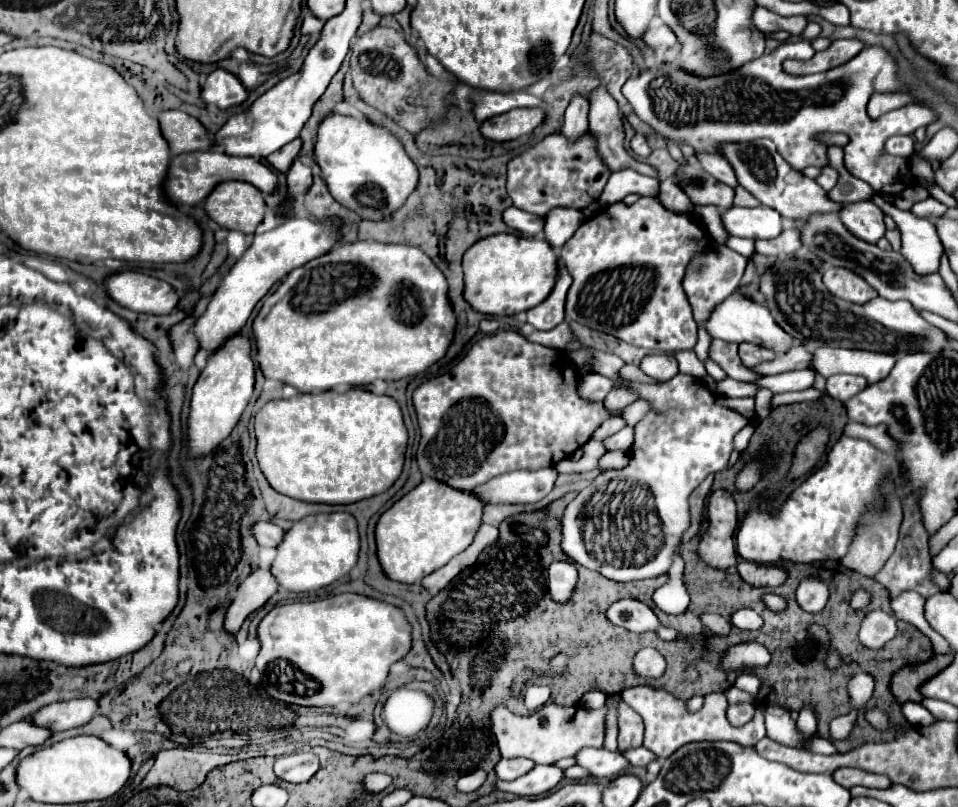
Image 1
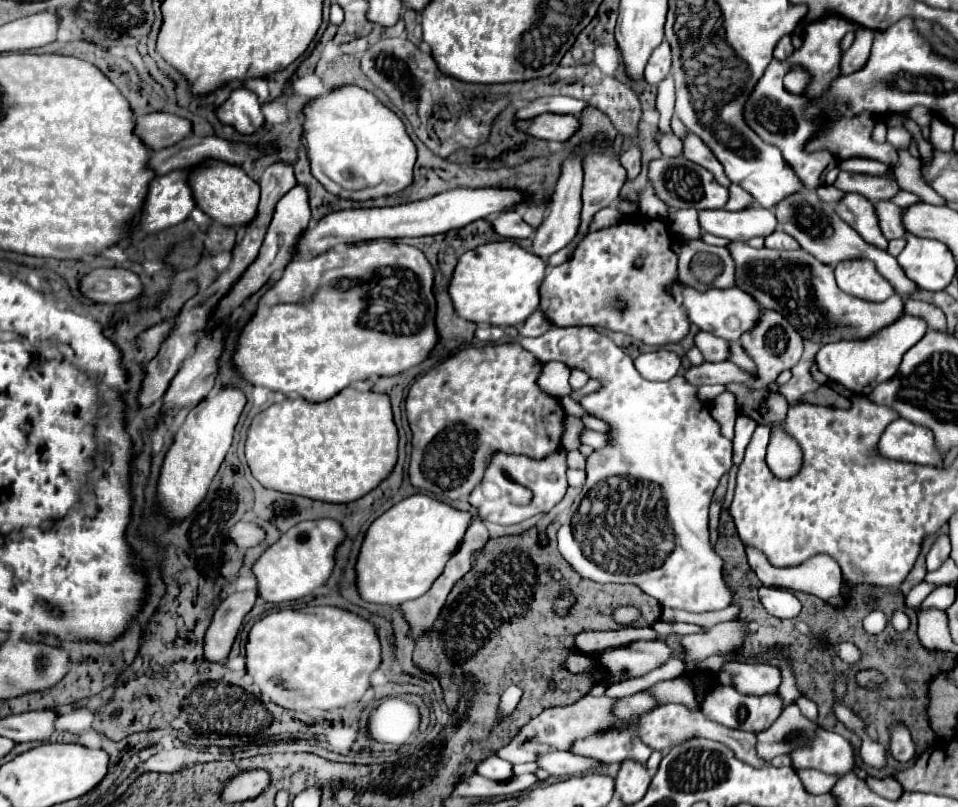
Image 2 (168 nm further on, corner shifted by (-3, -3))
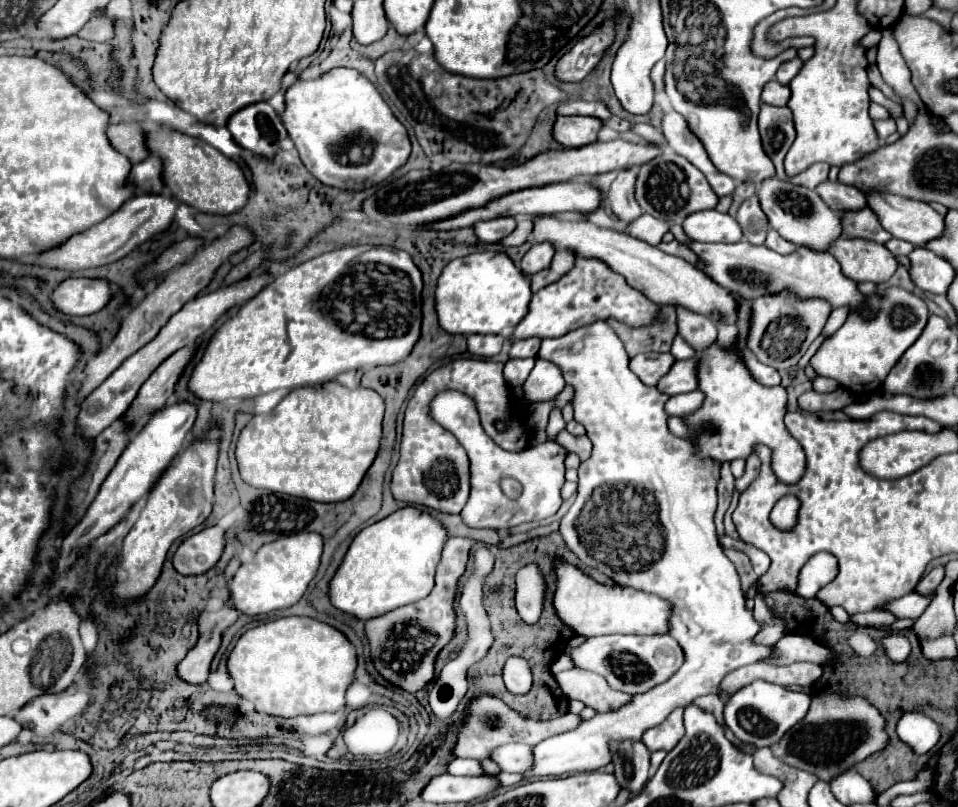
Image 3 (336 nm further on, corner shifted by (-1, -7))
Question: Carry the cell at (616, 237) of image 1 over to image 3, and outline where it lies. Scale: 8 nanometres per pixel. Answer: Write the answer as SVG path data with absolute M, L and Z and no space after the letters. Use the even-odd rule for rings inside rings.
M575 260L575 268L571 268L557 284L551 284L547 288L543 288L541 292L537 292L531 298L529 304L529 312L527 316L515 326L515 330L509 336L509 342L517 342L517 340L525 340L525 338L559 338L565 332L571 332L573 328L585 326L593 320L599 318L617 318L629 326L645 326L655 322L657 318L657 306L645 298L641 292L637 292L635 288L631 288L623 276L617 276L617 272L613 272L611 268L605 268L605 264L601 264L601 260Z

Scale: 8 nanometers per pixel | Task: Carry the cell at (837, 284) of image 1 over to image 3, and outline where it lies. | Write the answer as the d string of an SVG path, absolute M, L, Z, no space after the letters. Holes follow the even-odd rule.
M837 238L829 252L841 262L845 276L855 282L887 282L897 270L895 256L887 250L885 244L863 238Z

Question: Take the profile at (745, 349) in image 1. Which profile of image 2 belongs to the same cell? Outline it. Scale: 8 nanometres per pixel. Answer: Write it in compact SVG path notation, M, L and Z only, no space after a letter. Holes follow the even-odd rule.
M763 312L763 320L759 320L757 328L753 328L751 332L741 336L741 348L753 358L755 366L757 366L757 374L759 386L767 386L769 382L773 382L783 370L793 368L803 352L803 340L801 336L795 332L795 328L791 328L791 324L787 324L787 320L783 320L783 316L779 316L777 312Z

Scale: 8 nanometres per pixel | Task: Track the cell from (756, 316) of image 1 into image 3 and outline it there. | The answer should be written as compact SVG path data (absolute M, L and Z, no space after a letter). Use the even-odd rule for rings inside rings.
M539 216L533 222L531 240L535 244L549 242L555 250L571 250L577 258L597 258L605 262L613 272L621 274L633 288L643 292L649 300L657 304L681 304L693 312L701 312L703 316L711 316L711 312L719 312L729 320L737 318L737 300L723 290L719 284L713 284L705 272L697 270L693 264L685 262L679 256L669 256L655 246L649 246L643 240L637 240L625 232L603 228L587 218L579 220L561 220L555 216Z

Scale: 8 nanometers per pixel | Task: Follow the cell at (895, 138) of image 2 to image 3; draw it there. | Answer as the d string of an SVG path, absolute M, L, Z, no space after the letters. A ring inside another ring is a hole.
M887 118L887 120L875 120L873 122L873 126L875 126L875 130L877 130L877 136L879 136L879 140L881 142L885 142L887 140L887 136L891 136L897 128L895 128L895 120L893 118Z

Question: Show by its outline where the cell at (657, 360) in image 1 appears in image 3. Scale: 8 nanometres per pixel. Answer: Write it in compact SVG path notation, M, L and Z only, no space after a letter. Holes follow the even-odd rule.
M647 352L647 354L637 354L631 358L631 370L639 376L639 380L645 386L655 386L665 372L673 366L675 358L669 352Z

